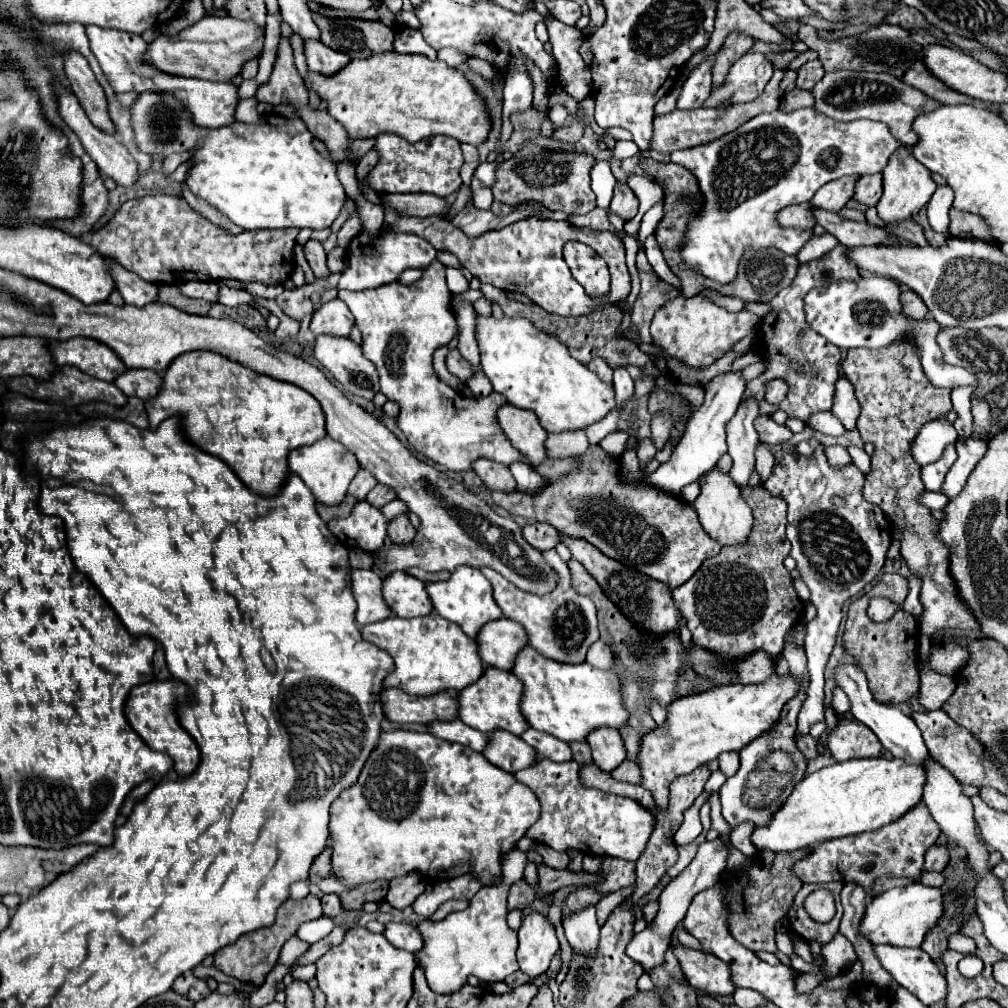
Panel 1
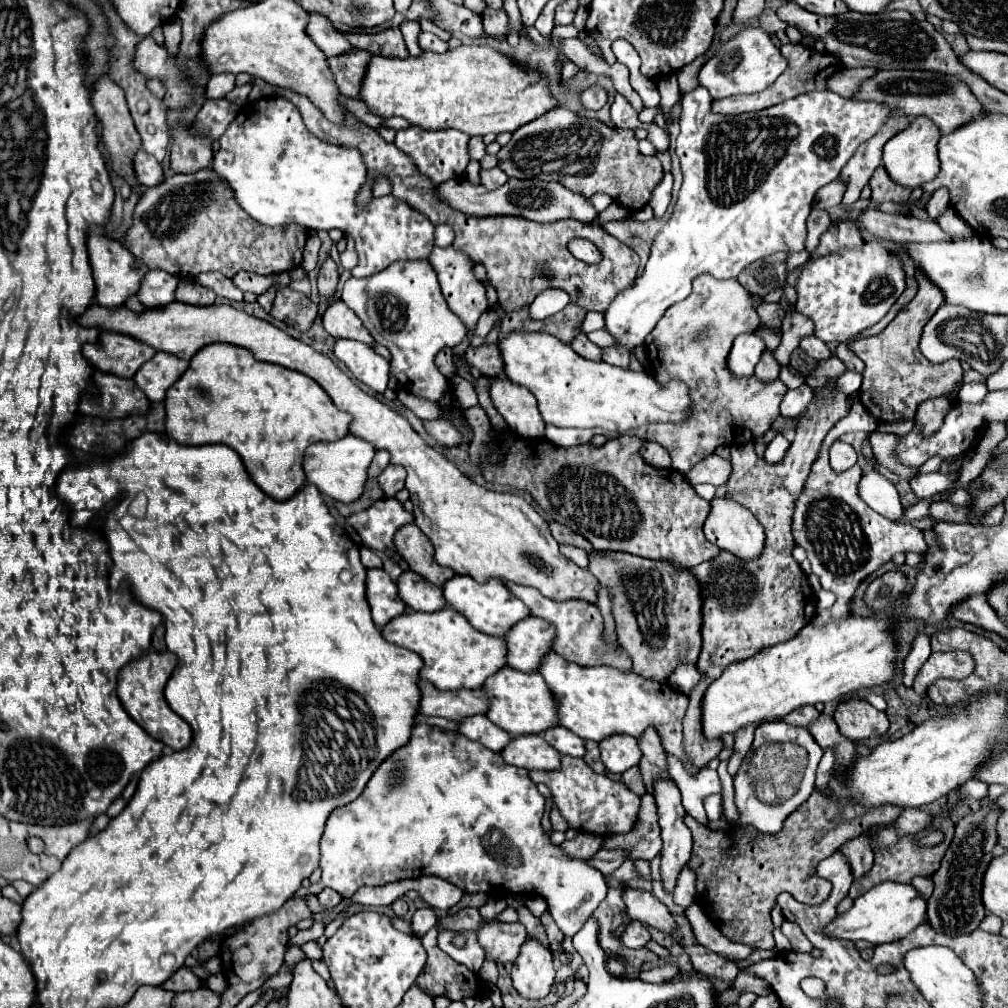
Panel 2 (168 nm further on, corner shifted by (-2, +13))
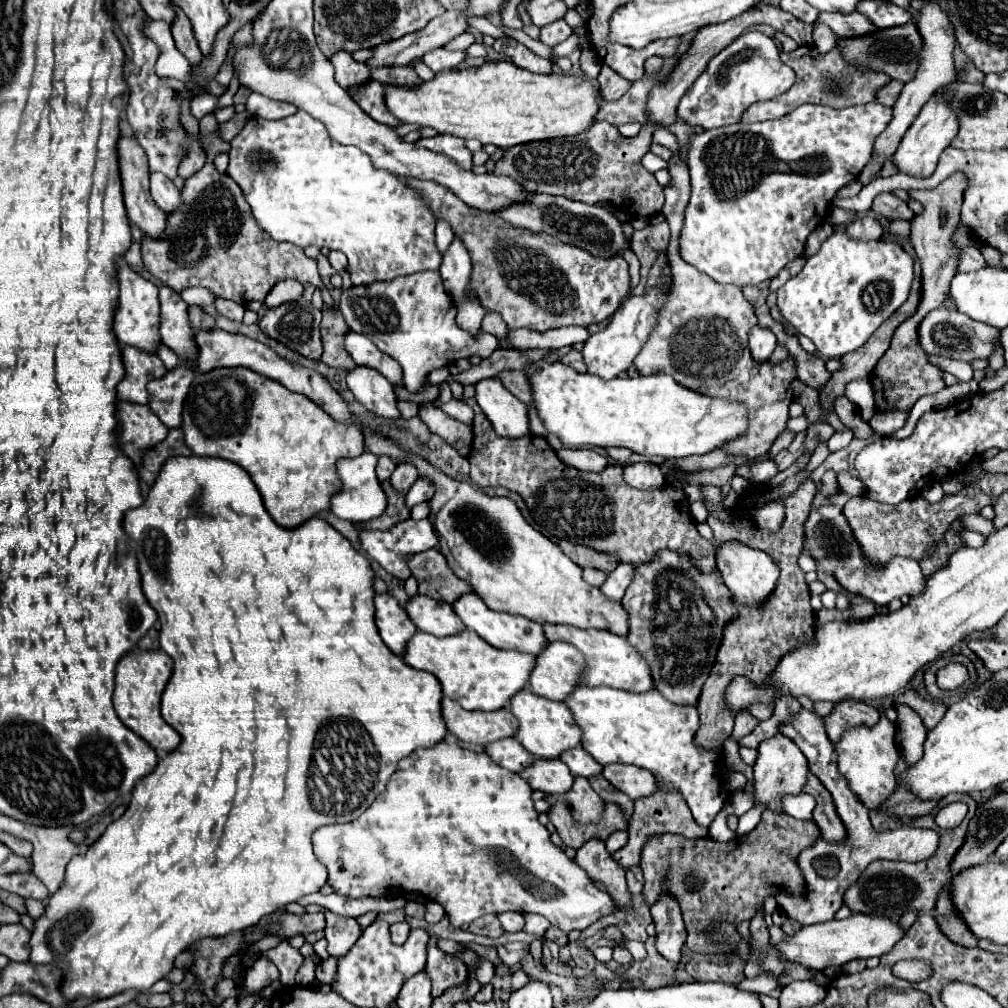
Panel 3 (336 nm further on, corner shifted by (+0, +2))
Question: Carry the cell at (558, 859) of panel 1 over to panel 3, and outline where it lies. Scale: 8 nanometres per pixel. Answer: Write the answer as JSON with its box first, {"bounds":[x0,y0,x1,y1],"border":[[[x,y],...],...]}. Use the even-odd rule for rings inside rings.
{"bounds":[574,838,632,910],"border":[[[592,838],[584,846],[580,846],[576,850],[574,862],[584,868],[594,882],[602,882],[602,886],[620,910],[632,908],[632,894],[628,892],[624,878],[626,872],[612,860],[612,856],[608,858],[608,850],[600,838]]]}

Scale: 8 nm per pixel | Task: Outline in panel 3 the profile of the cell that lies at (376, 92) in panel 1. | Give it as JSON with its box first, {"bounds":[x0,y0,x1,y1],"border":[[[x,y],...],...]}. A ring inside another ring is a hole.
{"bounds":[384,62,598,150],"border":[[[484,62],[482,66],[462,68],[462,70],[440,70],[428,82],[418,86],[384,86],[386,106],[390,114],[394,114],[404,124],[430,126],[440,134],[452,134],[464,140],[478,140],[482,144],[494,144],[502,150],[508,150],[516,144],[560,138],[560,136],[576,136],[580,130],[586,130],[594,114],[598,110],[596,92],[592,84],[584,78],[576,78],[570,74],[534,74],[530,70],[518,68],[514,62]]]}

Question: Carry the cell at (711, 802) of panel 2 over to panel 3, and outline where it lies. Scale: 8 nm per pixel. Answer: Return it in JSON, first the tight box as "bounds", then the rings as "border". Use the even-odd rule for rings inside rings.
{"bounds":[564,686,728,828],"border":[[[576,686],[564,704],[572,710],[576,724],[582,730],[582,748],[592,758],[606,766],[612,762],[634,764],[650,770],[660,778],[662,788],[682,792],[688,802],[694,820],[708,828],[714,816],[728,800],[728,790],[714,770],[720,762],[720,754],[708,754],[696,750],[692,734],[698,726],[698,714],[694,706],[678,706],[668,702],[660,692],[626,692],[608,686]]]}

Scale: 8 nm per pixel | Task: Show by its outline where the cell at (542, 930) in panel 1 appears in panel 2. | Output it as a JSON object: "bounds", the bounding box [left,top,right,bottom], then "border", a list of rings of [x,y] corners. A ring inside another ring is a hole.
{"bounds":[512,941,554,999],"border":[[[528,941],[512,967],[512,987],[524,999],[542,999],[554,983],[552,953],[540,941]]]}

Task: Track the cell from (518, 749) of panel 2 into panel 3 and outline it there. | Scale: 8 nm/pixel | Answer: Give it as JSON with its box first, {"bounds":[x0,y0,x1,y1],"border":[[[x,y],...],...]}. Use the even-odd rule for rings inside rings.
{"bounds":[520,758,574,794],"border":[[[536,758],[536,762],[532,762],[532,766],[526,766],[520,776],[532,786],[532,790],[542,790],[546,794],[562,794],[574,782],[574,776],[570,778],[568,766],[558,758]]]}

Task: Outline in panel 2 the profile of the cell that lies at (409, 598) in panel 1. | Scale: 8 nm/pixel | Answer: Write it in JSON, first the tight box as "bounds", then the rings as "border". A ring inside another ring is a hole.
{"bounds":[398,571,446,613],"border":[[[414,571],[402,573],[402,577],[398,579],[398,593],[400,593],[400,599],[414,611],[432,613],[446,607],[442,587],[428,583]]]}

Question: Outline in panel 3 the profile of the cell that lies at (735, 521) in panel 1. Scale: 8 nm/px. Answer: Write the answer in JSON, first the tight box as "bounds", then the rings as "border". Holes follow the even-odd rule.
{"bounds":[716,540,778,606],"border":[[[728,540],[728,542],[718,544],[716,564],[718,564],[718,570],[724,578],[724,584],[728,586],[734,600],[738,600],[746,606],[760,604],[774,590],[776,580],[778,580],[778,566],[774,564],[774,560],[766,552],[752,548],[744,542],[738,542],[738,540]]]}

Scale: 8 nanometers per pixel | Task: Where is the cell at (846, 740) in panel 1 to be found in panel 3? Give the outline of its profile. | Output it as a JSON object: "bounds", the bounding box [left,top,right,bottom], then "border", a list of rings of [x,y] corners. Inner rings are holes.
{"bounds":[826,702,880,742],"border":[[[838,702],[834,710],[826,716],[826,732],[832,742],[840,742],[846,730],[858,726],[876,726],[880,712],[864,702]]]}

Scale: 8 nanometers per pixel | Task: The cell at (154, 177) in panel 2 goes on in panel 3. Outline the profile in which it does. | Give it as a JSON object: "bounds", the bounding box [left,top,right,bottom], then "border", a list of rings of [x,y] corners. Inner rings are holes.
{"bounds":[150,172,180,212],"border":[[[160,172],[150,174],[150,194],[152,194],[154,202],[164,212],[172,212],[172,210],[176,210],[180,206],[180,194],[178,192],[180,190],[164,174],[160,174]]]}

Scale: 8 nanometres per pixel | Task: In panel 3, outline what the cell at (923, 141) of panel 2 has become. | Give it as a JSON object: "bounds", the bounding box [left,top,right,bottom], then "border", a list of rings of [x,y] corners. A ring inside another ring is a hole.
{"bounds":[892,98,956,178],"border":[[[930,98],[922,106],[918,118],[912,122],[912,126],[904,134],[898,150],[892,156],[898,172],[904,172],[914,178],[932,176],[942,150],[946,146],[950,146],[950,142],[952,142],[952,134],[956,134],[956,118],[952,118],[952,110],[948,110],[948,106],[944,106],[944,102],[936,102],[936,98]]]}

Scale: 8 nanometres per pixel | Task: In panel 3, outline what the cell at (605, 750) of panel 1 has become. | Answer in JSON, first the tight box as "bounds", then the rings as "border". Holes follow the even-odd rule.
{"bounds":[604,764,656,800],"border":[[[608,764],[604,766],[604,778],[624,794],[628,794],[632,800],[648,796],[656,790],[654,776],[638,766],[632,764]]]}

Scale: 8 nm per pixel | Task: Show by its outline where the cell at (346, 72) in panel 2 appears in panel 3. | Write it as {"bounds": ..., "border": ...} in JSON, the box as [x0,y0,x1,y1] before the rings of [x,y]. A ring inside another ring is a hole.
{"bounds":[350,80,398,126],"border":[[[368,80],[368,82],[360,84],[360,86],[350,88],[350,94],[352,94],[354,102],[360,104],[360,108],[370,118],[374,118],[376,122],[388,124],[388,126],[398,126],[396,118],[392,118],[388,114],[388,110],[384,110],[384,86],[380,82]]]}

